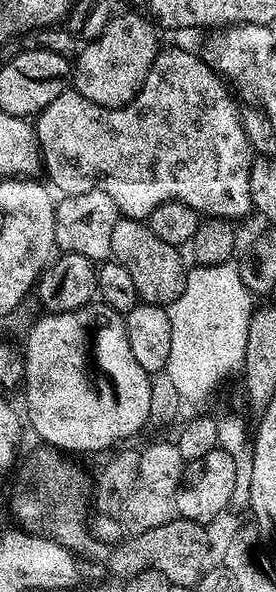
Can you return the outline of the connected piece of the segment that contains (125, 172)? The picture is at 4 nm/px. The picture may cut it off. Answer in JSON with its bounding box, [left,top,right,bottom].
[37,50,253,221]

